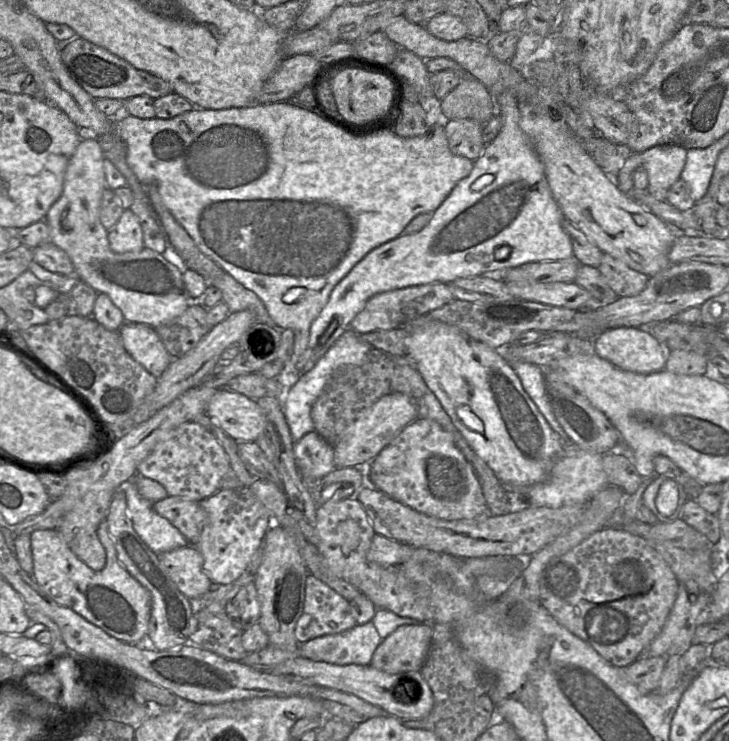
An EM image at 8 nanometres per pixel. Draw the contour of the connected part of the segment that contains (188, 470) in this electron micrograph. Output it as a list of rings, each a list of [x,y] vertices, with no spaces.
[[[185,422],[168,433],[153,451],[139,464],[137,473],[159,482],[168,496],[201,502],[220,488],[221,481],[230,473],[229,458],[218,439],[204,426],[197,422]]]

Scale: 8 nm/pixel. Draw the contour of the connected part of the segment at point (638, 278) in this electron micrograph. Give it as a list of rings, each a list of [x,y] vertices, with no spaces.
[[[603,253],[597,269],[618,297],[631,297],[639,294],[644,290],[649,279],[645,274],[632,270],[608,253]]]

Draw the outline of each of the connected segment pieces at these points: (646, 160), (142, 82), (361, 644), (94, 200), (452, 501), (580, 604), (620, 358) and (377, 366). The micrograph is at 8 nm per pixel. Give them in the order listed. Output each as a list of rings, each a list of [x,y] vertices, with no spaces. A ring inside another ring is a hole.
[[[675,144],[657,145],[641,152],[642,167],[648,173],[648,193],[666,201],[670,187],[680,178],[686,163],[687,149]]]
[[[82,38],[61,43],[61,59],[72,78],[94,100],[110,98],[127,101],[139,95],[146,95],[155,100],[173,93],[171,85],[166,81],[148,72],[136,69],[106,49]]]
[[[373,622],[337,634],[313,638],[299,646],[300,657],[336,665],[369,665],[382,641]]]
[[[79,128],[82,141],[70,157],[64,176],[61,196],[49,209],[45,220],[51,232],[52,243],[64,250],[72,261],[78,279],[91,286],[97,293],[106,294],[121,310],[126,322],[146,324],[152,328],[181,315],[191,303],[183,273],[160,253],[143,247],[139,252],[115,253],[108,241],[108,231],[100,222],[102,195],[107,188],[103,153],[97,136],[86,128]]]
[[[417,418],[393,438],[366,468],[367,482],[408,507],[442,520],[487,515],[480,481],[453,437],[437,422]]]
[[[604,528],[567,553],[552,559],[540,578],[540,604],[574,635],[590,644],[595,651],[612,665],[623,669],[642,656],[649,644],[660,634],[672,610],[679,590],[677,576],[659,552],[644,538],[624,531],[621,528]]]
[[[641,327],[607,329],[594,339],[594,346],[598,356],[629,372],[659,372],[667,362],[662,343]]]
[[[372,348],[359,366],[338,369],[313,403],[311,418],[315,431],[334,445],[346,428],[364,408],[371,406],[382,396],[391,393],[391,377],[395,360],[385,352]]]

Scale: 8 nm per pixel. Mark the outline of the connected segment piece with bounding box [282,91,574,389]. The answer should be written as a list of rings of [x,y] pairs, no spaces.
[[[510,91],[501,92],[497,96],[495,96],[495,114],[498,114],[502,121],[500,132],[492,142],[486,144],[486,147],[480,155],[480,158],[478,160],[474,160],[472,172],[467,177],[457,183],[451,193],[434,212],[431,221],[421,231],[415,234],[400,235],[373,249],[357,265],[355,265],[354,268],[334,287],[327,304],[311,324],[308,346],[298,363],[297,369],[295,370],[293,375],[288,376],[288,379],[282,380],[286,389],[290,389],[291,386],[294,385],[304,373],[308,372],[315,366],[317,361],[327,353],[327,351],[339,339],[339,337],[348,328],[350,328],[350,324],[353,318],[365,307],[367,301],[375,294],[399,288],[406,288],[410,286],[430,284],[434,282],[450,283],[460,278],[474,277],[480,275],[497,277],[500,272],[503,272],[507,269],[519,267],[525,263],[565,260],[574,257],[570,238],[562,227],[562,220],[564,218],[564,215],[551,193],[546,178],[544,165],[541,159],[535,151],[531,141],[519,126],[520,113],[518,108],[518,101]]]

